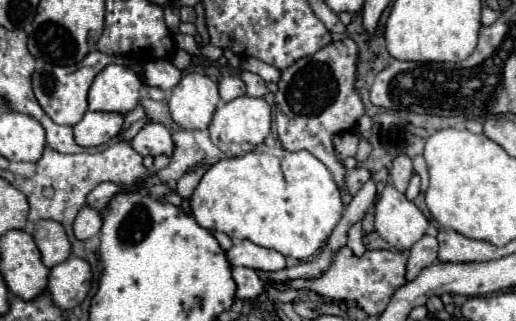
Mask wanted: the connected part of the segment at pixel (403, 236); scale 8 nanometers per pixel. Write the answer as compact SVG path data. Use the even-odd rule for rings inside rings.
M387 185L375 203L375 231L395 249L411 249L427 231L427 219L393 185Z

